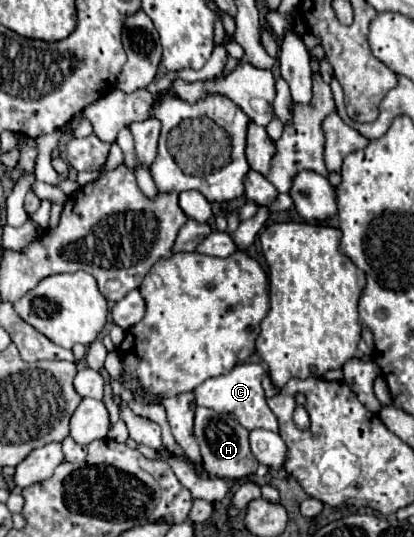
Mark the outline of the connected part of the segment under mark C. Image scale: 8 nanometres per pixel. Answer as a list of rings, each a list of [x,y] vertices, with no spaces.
[[[239,363],[235,365],[229,373],[207,379],[205,383],[201,383],[193,393],[195,393],[195,401],[201,407],[209,407],[217,413],[229,413],[233,415],[245,429],[253,431],[253,429],[269,429],[269,431],[277,431],[279,423],[277,417],[271,413],[271,409],[265,403],[265,393],[261,387],[261,377],[263,377],[263,367],[259,363]]]

